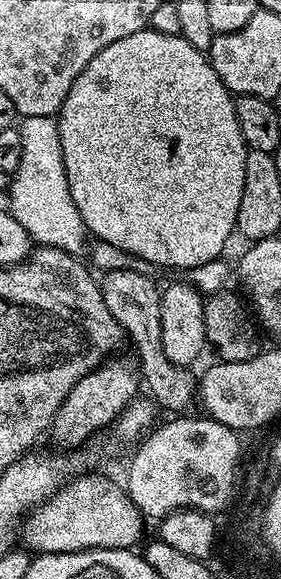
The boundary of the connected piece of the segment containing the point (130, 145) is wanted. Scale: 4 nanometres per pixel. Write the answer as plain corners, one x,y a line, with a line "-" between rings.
151,29
130,33
130,37
122,37
122,41
114,41
114,45
106,45
106,49
102,49
102,53
98,53
90,61
90,65
86,65
86,69
82,69
82,73
78,73
74,85
70,85
70,93
66,93
66,101
59,109
58,122
60,124
60,140
62,141
62,161
66,165
66,181
70,185
70,197
74,197
74,205
78,205
78,213
82,213
82,221
85,227
88,228
89,236
95,237
102,242
109,242
110,245
116,245
119,249
125,250
126,253
132,254
136,258
145,259
146,262
152,264
153,268
156,269
160,269
160,267
186,267
185,269
193,269
206,265
207,262
219,260
224,255
222,254
224,246
227,245
228,238
234,235
236,231
238,205
242,201
242,185
246,177
246,157
249,150
248,146
244,144
242,129
238,129
235,98
232,92
226,89
226,85
222,85
218,73
214,73
212,62
208,59
205,52
194,49
194,45
190,45
190,41
186,41
180,34
167,35
166,33
158,33

